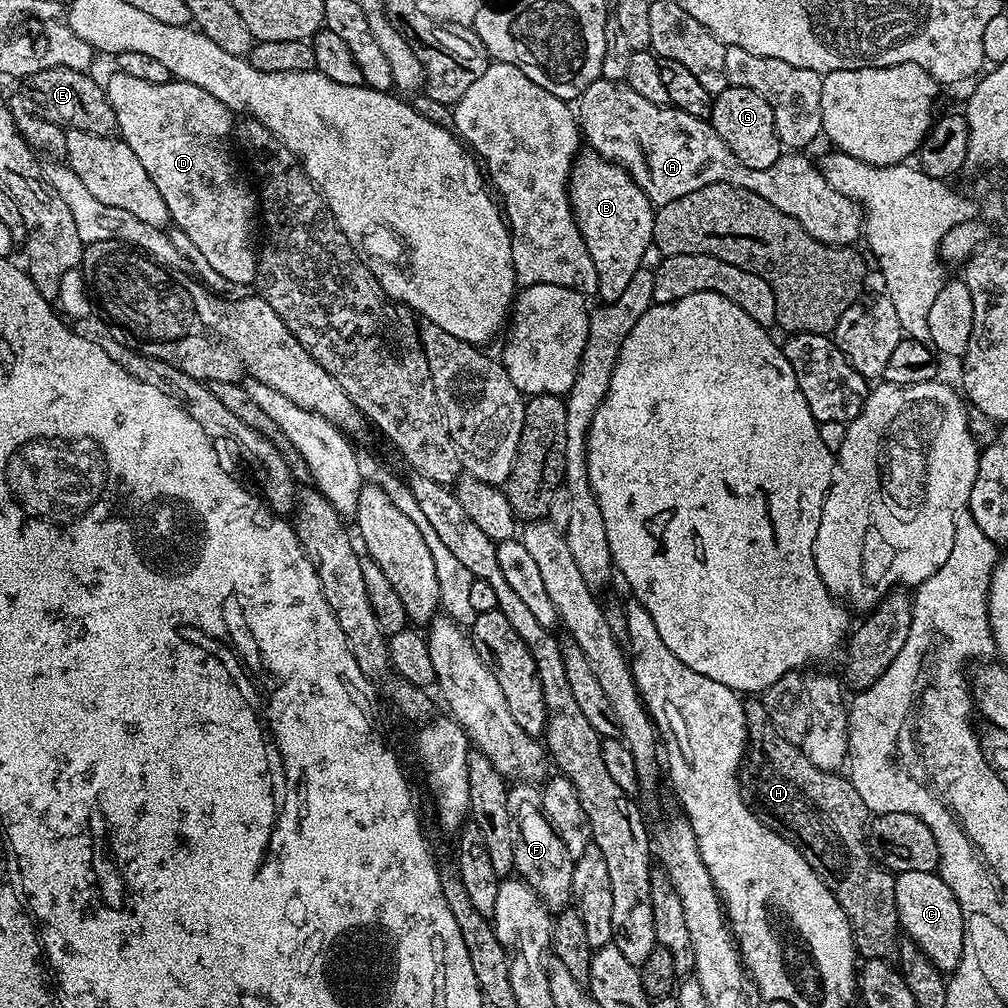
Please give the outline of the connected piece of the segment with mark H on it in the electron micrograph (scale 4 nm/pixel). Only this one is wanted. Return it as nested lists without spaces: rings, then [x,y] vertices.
[[[760,698],[744,700],[744,714],[748,727],[748,746],[744,763],[738,773],[740,797],[744,805],[755,812],[756,817],[774,834],[784,836],[810,862],[810,866],[832,891],[842,910],[852,921],[852,936],[856,940],[857,953],[864,960],[891,961],[899,953],[902,929],[898,906],[895,905],[896,876],[889,872],[870,847],[870,813],[851,779],[840,777],[836,772],[824,772],[810,758],[803,747],[791,744],[774,728]]]

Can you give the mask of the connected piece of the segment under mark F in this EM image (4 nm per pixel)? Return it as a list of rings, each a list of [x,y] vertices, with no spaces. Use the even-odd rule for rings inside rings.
[[[516,782],[508,789],[506,810],[510,814],[510,842],[514,842],[514,872],[538,894],[548,911],[555,914],[572,904],[574,858],[554,834],[542,810],[541,789],[532,782]]]

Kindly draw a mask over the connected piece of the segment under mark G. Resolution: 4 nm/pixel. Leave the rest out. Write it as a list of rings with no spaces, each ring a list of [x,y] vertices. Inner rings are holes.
[[[729,86],[714,97],[710,123],[718,138],[734,150],[734,158],[738,158],[742,166],[750,170],[766,170],[766,166],[774,166],[774,162],[778,162],[782,145],[774,126],[774,110],[762,94],[754,94],[754,90],[749,88]]]

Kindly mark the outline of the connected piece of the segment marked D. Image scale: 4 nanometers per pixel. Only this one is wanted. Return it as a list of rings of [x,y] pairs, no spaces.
[[[113,71],[112,77],[106,80],[106,91],[108,94],[108,101],[114,110],[114,118],[116,119],[116,126],[118,129],[119,139],[130,146],[130,150],[134,150],[134,154],[138,154],[138,162],[142,162],[142,167],[146,169],[146,174],[150,174],[150,182],[154,182],[163,201],[166,203],[169,219],[173,225],[183,230],[184,234],[189,236],[192,243],[198,247],[199,252],[203,254],[205,259],[209,262],[215,271],[224,276],[231,285],[238,286],[238,284],[252,284],[256,278],[257,268],[257,249],[252,248],[252,228],[254,226],[254,216],[258,214],[258,198],[255,191],[249,186],[244,186],[242,176],[238,168],[237,162],[232,159],[232,133],[234,130],[234,118],[229,109],[224,103],[219,102],[212,94],[202,90],[193,83],[182,82],[181,80],[169,80],[166,83],[142,82],[142,78],[130,78],[130,74],[125,72]]]

